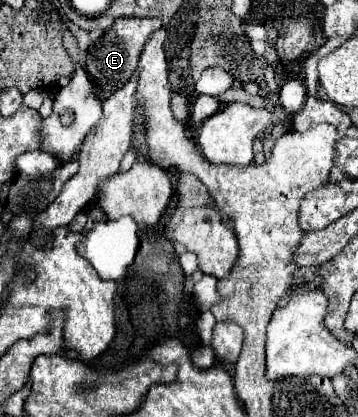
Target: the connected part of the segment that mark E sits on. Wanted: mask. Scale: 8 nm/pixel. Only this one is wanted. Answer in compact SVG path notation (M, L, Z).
M124 17L116 19L114 25L100 37L100 41L94 43L94 47L88 49L88 61L86 61L86 71L88 75L106 91L112 93L124 85L130 75L138 67L138 59L144 51L144 43L148 37L162 27L162 19L138 19L138 17Z

